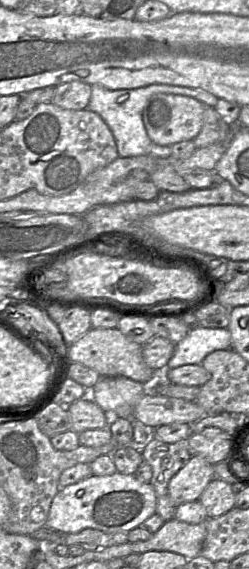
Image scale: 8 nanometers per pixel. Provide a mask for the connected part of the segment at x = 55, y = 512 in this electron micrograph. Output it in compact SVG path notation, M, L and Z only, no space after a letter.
M134 474L91 475L59 489L52 500L46 526L65 534L78 533L87 528L104 533L127 533L154 515L156 504L153 486L139 481Z

